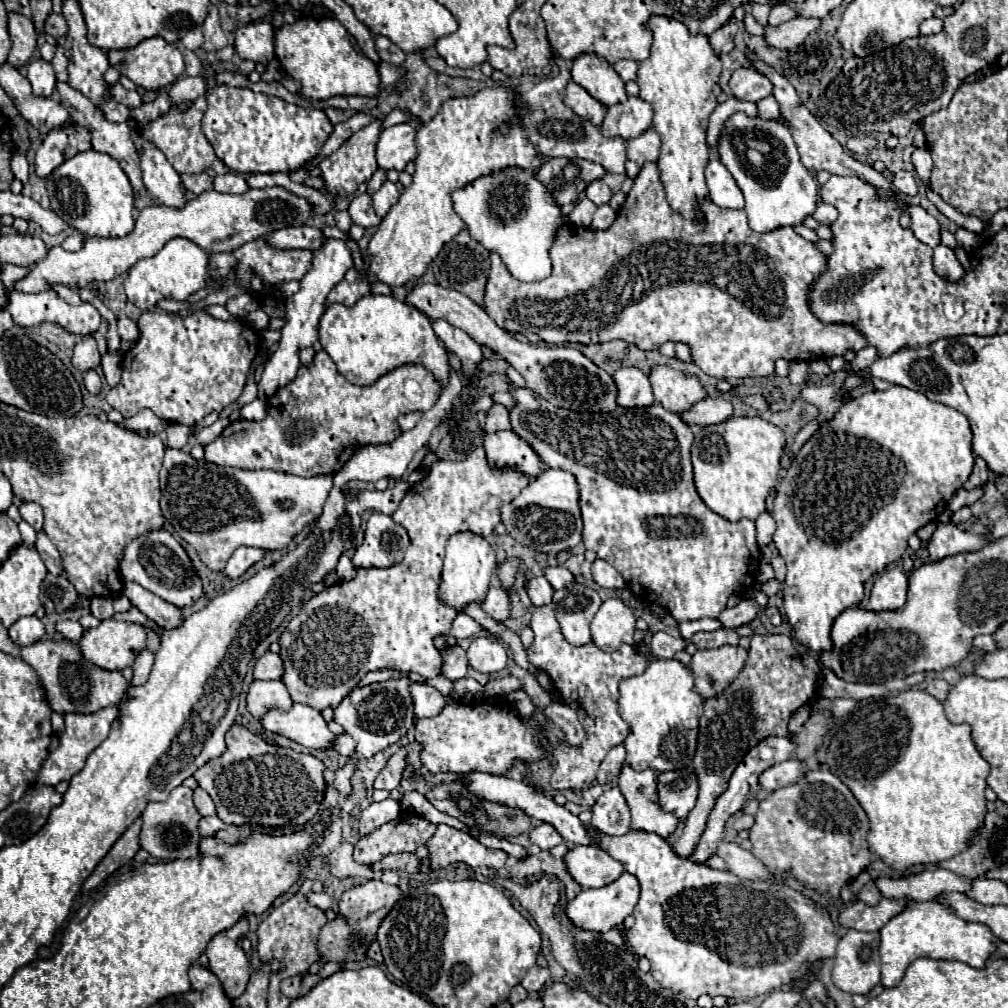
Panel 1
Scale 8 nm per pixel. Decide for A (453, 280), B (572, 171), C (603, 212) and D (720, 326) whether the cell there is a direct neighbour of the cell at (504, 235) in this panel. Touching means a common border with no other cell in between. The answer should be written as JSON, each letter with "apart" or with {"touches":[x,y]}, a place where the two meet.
{"A":{"touches":[477,240]},"B":{"touches":[546,190]},"C":"apart","D":{"touches":[548,256]}}

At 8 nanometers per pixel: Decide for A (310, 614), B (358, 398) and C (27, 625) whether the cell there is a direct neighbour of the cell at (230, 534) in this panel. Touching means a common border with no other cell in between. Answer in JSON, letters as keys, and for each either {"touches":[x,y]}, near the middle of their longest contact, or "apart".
{"A":"apart","B":{"touches":[266,469]},"C":"apart"}

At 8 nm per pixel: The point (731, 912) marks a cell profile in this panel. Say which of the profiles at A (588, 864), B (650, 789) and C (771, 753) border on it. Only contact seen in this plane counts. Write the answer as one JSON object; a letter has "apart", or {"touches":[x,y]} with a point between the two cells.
{"A":{"touches":[612,857]},"B":{"touches":[649,832]},"C":{"touches":[695,863]}}

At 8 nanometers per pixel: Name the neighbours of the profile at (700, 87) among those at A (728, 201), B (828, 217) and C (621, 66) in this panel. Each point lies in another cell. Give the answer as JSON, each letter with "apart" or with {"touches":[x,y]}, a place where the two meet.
{"A":{"touches":[704,175]},"B":"apart","C":{"touches":[636,71]}}

